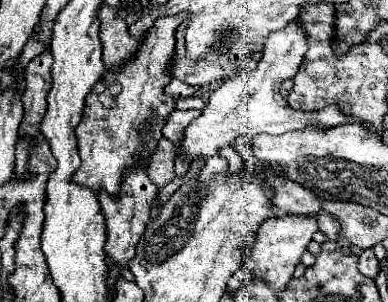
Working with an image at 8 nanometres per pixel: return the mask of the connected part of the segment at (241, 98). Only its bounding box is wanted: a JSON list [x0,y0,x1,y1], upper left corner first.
[177,23,355,163]

